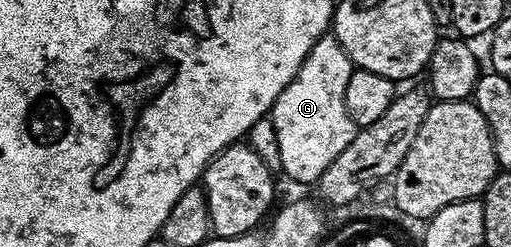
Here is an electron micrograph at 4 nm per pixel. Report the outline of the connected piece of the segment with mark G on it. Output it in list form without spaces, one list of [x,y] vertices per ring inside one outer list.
[[[326,36],[318,40],[315,48],[303,60],[295,80],[283,88],[281,95],[275,100],[271,111],[273,118],[273,134],[277,137],[277,158],[281,161],[281,170],[293,182],[309,182],[315,184],[327,172],[331,160],[351,144],[351,140],[356,136],[358,127],[347,116],[347,104],[345,103],[345,93],[347,92],[347,80],[351,80],[354,72],[354,64],[347,56],[347,52],[339,44],[339,40],[332,36]]]

